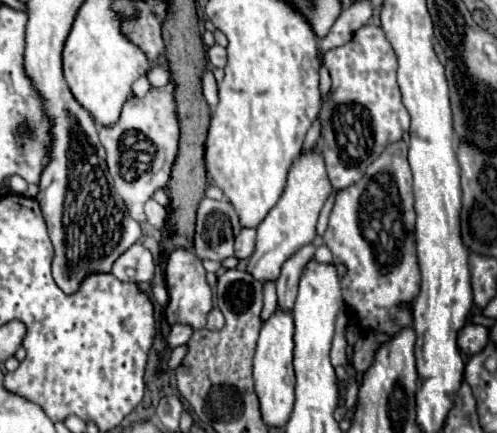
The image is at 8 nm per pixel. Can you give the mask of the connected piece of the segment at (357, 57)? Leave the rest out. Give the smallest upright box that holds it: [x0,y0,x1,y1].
[317,26,409,190]

